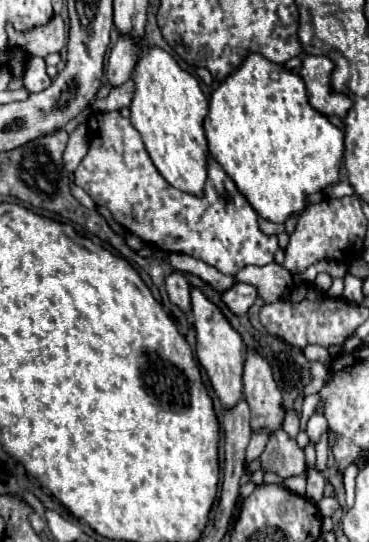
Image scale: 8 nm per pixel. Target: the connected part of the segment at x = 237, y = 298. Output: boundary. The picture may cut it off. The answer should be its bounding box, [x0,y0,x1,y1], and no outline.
[221,282,257,316]

